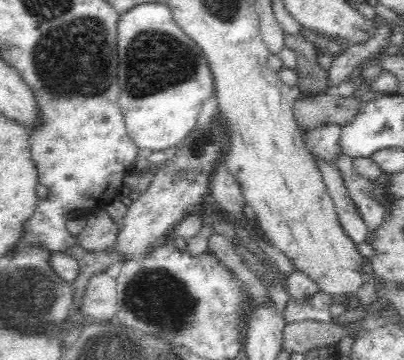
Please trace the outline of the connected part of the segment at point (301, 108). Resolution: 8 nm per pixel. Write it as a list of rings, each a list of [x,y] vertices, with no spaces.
[[[336,92],[295,98],[293,114],[301,129],[330,122],[346,126],[355,120],[364,105],[362,98],[342,97]]]

